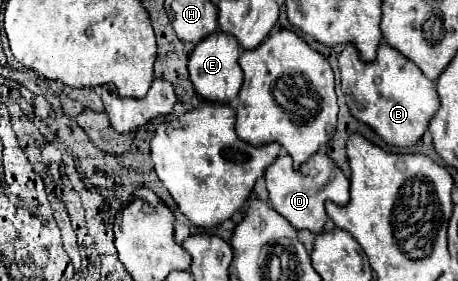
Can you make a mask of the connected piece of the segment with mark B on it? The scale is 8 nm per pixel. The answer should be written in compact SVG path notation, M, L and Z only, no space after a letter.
M347 44L339 54L339 70L341 90L357 120L369 124L387 144L393 146L413 146L421 140L431 116L439 108L439 96L435 82L427 80L411 60L401 52L395 52L389 44L381 44L377 58L373 62L365 62L361 60L359 50L353 44Z

